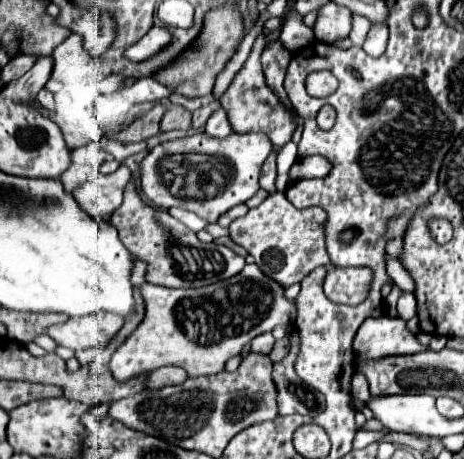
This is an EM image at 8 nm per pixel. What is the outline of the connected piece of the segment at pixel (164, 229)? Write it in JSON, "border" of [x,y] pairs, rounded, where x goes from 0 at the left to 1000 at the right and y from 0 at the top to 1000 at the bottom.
{"border":[[[274,401],[265,444],[244,462],[235,484],[256,501],[261,527],[295,566],[317,566],[317,614],[356,627],[433,627],[472,610],[489,610],[515,597],[528,580],[528,562],[506,553],[489,536],[463,527],[433,527],[403,492],[364,471],[356,458],[330,458],[308,444],[291,423],[287,401]]]}

